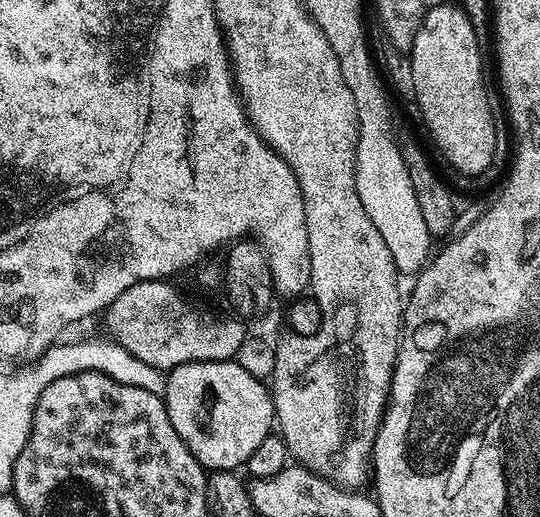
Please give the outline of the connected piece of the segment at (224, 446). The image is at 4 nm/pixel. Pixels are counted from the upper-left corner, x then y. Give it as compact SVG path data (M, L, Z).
M235 360L175 366L166 375L161 397L167 404L173 428L177 428L177 436L181 436L193 457L211 472L238 471L275 426L270 389Z

